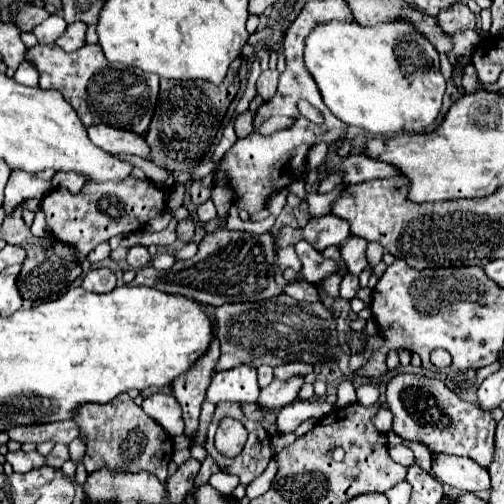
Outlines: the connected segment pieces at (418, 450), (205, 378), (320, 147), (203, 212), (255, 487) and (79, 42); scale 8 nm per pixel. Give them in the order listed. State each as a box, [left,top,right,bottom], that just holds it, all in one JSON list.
[[404,440,430,470],[172,338,220,436],[308,142,329,172],[196,198,217,222],[246,462,276,500],[56,22,88,52]]

